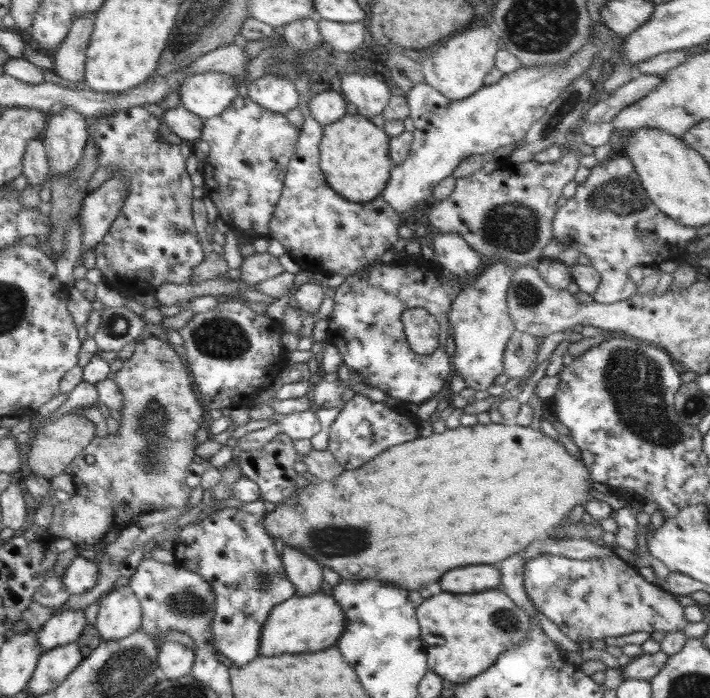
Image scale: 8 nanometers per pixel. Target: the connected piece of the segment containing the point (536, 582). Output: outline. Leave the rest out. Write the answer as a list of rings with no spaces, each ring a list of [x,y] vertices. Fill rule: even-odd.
[[[542,553],[528,559],[523,570],[524,590],[538,612],[550,619],[570,640],[604,640],[606,636],[620,636],[644,630],[644,632],[682,631],[690,621],[683,614],[683,606],[676,596],[659,585],[647,582],[636,566],[628,564],[616,554],[610,558],[574,559],[552,553]]]

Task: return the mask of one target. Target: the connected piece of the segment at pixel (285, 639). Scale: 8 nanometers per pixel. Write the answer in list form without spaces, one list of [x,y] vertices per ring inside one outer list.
[[[318,590],[316,594],[294,595],[292,598],[274,606],[262,627],[260,635],[260,656],[278,656],[280,654],[300,654],[316,652],[335,646],[340,633],[344,630],[346,618],[337,600],[332,595]]]

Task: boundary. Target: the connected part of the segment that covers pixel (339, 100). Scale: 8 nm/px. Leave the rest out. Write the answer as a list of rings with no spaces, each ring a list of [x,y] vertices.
[[[324,90],[312,94],[310,99],[310,114],[318,124],[326,126],[337,121],[346,114],[346,100],[334,90]]]

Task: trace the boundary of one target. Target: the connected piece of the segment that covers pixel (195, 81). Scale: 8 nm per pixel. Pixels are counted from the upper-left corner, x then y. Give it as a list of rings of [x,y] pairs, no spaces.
[[[226,73],[192,74],[181,82],[181,105],[202,119],[218,116],[238,96],[238,85]]]

